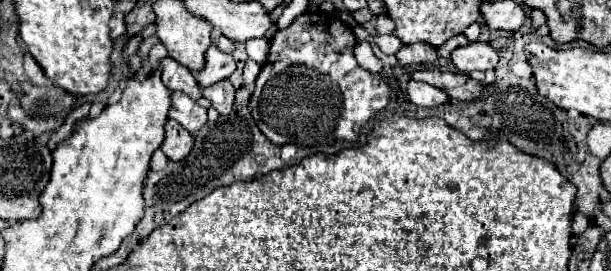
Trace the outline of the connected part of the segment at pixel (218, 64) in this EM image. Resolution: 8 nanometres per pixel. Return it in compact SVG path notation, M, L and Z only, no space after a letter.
M210 45L210 49L206 51L206 67L198 73L196 79L202 87L208 87L222 79L228 79L234 69L236 69L236 61L232 59L232 55L222 53L216 45Z

